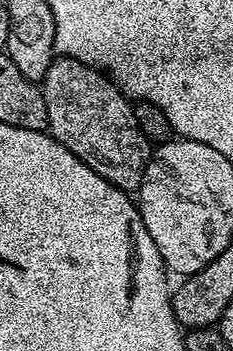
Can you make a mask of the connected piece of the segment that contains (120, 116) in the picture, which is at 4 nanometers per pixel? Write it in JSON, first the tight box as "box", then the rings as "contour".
{"box":[41,56,151,194],"contour":[[[62,56],[53,60],[52,66],[41,81],[41,89],[47,110],[49,134],[66,146],[67,150],[71,150],[75,158],[91,166],[95,174],[107,178],[107,182],[111,182],[116,188],[122,188],[130,194],[136,193],[144,180],[144,168],[150,159],[151,145],[135,118],[130,97],[98,69]]]}

